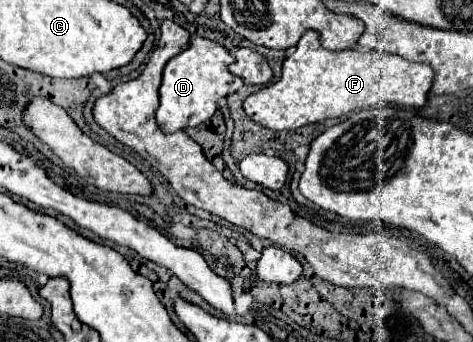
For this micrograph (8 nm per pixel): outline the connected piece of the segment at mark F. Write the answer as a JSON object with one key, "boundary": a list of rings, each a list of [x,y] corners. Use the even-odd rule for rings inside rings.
{"boundary":[[[305,31],[295,45],[295,51],[283,61],[281,79],[251,93],[245,99],[243,109],[265,129],[293,131],[303,125],[335,119],[355,109],[375,105],[421,107],[427,101],[431,81],[433,71],[425,63],[411,63],[399,55],[383,51],[329,51],[321,45],[319,33]]]}

